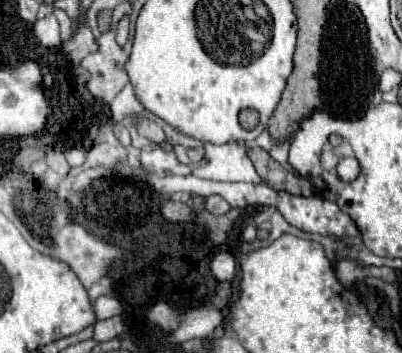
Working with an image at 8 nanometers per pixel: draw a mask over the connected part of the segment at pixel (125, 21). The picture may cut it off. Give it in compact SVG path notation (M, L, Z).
M129 16L123 17L122 20L118 23L116 41L121 47L123 47L127 42L129 34L129 24Z

